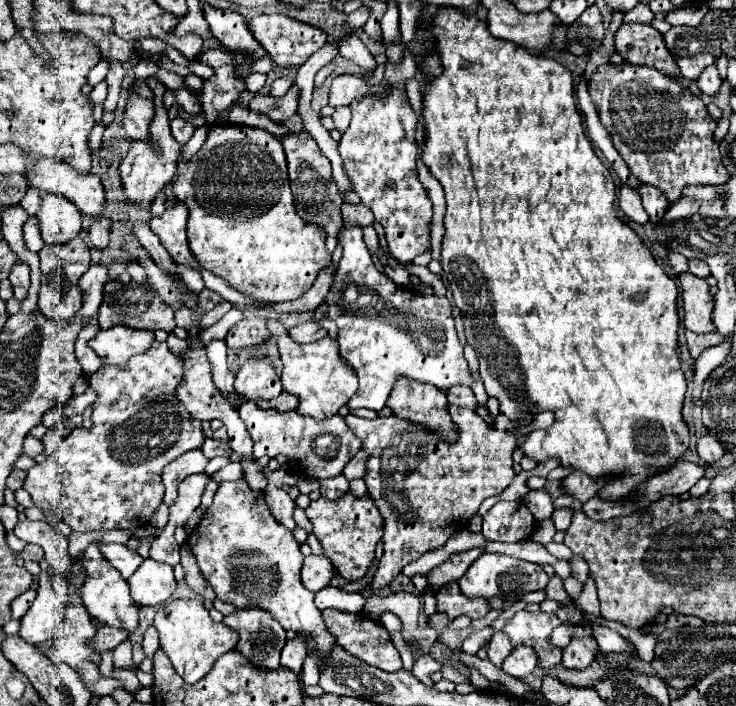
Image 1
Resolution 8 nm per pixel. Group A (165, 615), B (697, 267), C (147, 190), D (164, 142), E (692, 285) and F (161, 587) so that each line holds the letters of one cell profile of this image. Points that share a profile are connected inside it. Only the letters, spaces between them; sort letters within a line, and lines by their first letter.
A
B
C D
E
F

